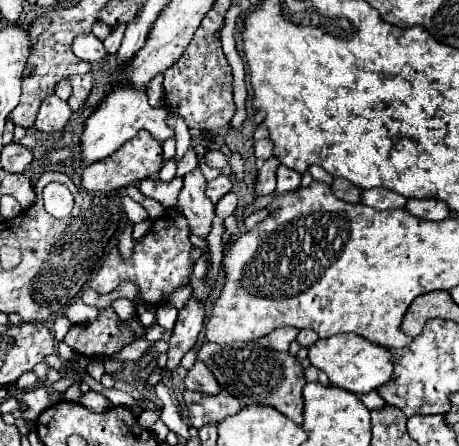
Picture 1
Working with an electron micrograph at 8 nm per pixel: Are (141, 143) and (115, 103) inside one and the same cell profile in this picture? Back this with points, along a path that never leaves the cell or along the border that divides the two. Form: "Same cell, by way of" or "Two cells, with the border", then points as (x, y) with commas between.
Two cells, with the border (104, 158), (111, 156), (122, 144), (134, 138), (143, 129), (147, 130), (147, 133), (150, 133), (152, 138), (162, 143)

